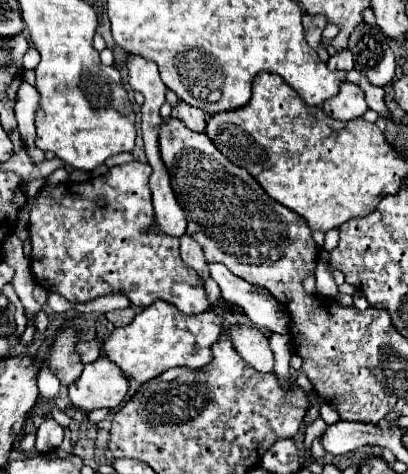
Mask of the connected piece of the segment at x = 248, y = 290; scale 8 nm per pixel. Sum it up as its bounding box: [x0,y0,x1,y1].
[210,263,290,333]

